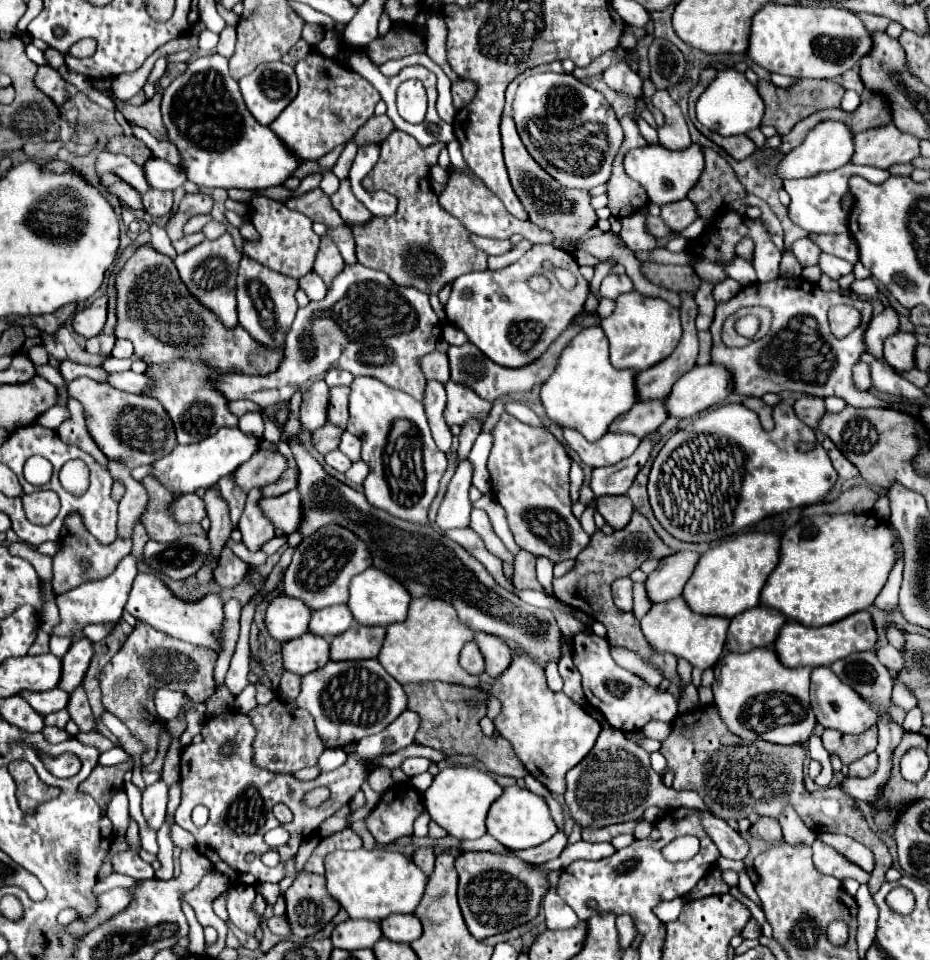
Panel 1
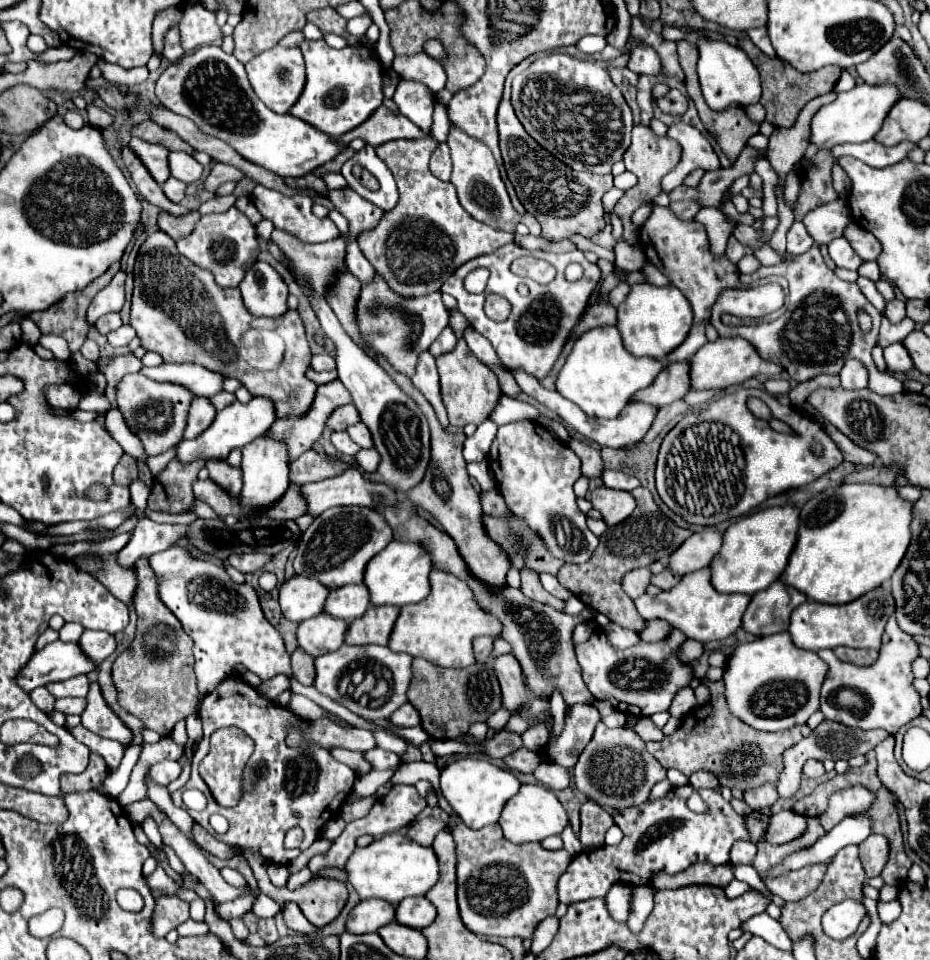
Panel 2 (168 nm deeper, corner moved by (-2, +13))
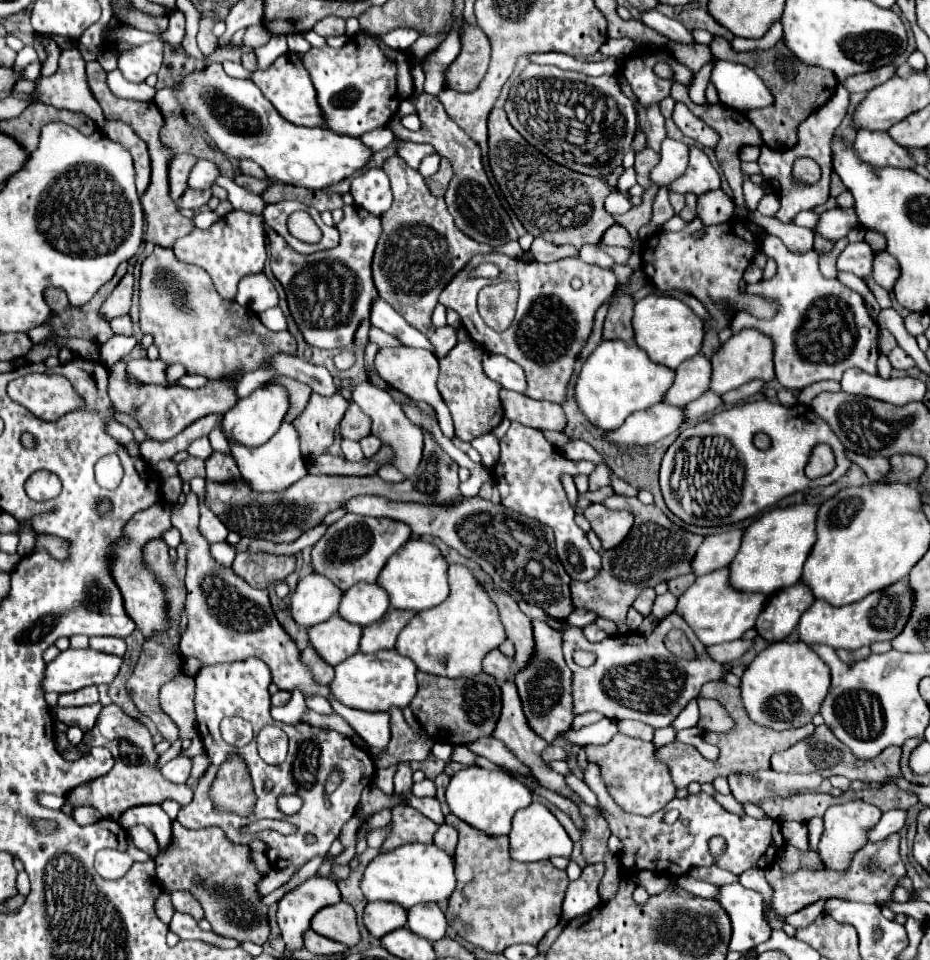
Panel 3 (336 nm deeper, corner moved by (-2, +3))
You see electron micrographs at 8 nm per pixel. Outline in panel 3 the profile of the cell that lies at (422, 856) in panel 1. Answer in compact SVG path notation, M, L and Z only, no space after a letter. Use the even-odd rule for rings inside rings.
M398 805L392 809L392 829L386 835L386 841L380 847L382 851L396 849L398 845L406 843L432 843L432 835L436 833L438 825L426 819L410 805Z

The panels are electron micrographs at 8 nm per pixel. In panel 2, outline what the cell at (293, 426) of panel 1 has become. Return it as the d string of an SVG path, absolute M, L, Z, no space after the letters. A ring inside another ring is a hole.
M308 367L306 376L317 385L326 384L338 378L337 370L317 372Z

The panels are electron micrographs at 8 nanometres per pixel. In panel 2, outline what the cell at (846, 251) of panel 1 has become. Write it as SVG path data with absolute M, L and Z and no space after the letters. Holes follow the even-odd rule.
M848 223L848 225L846 225L844 237L850 241L850 245L854 247L854 251L856 251L864 261L874 261L874 259L878 257L880 249L882 249L880 243L878 243L878 239L876 239L870 231L858 227L856 223Z

